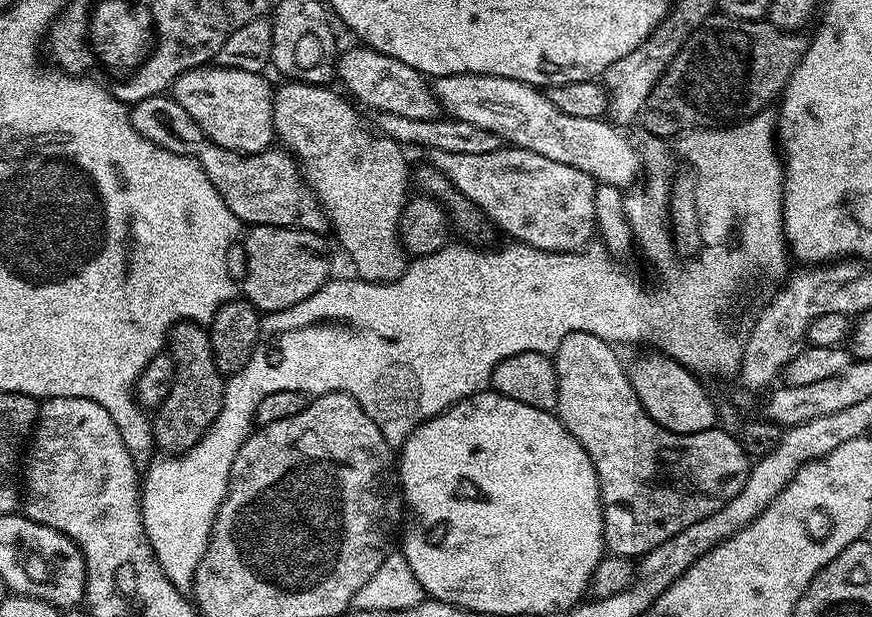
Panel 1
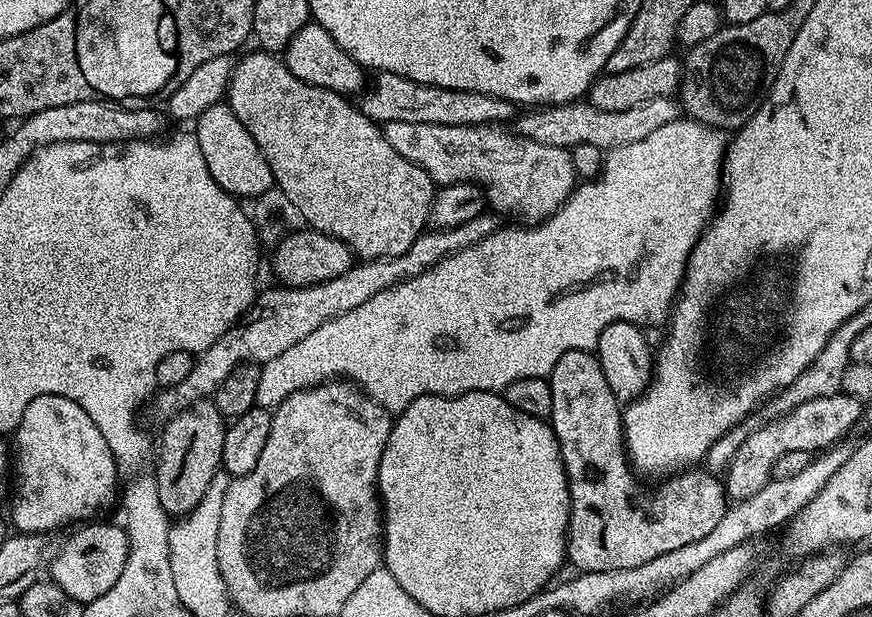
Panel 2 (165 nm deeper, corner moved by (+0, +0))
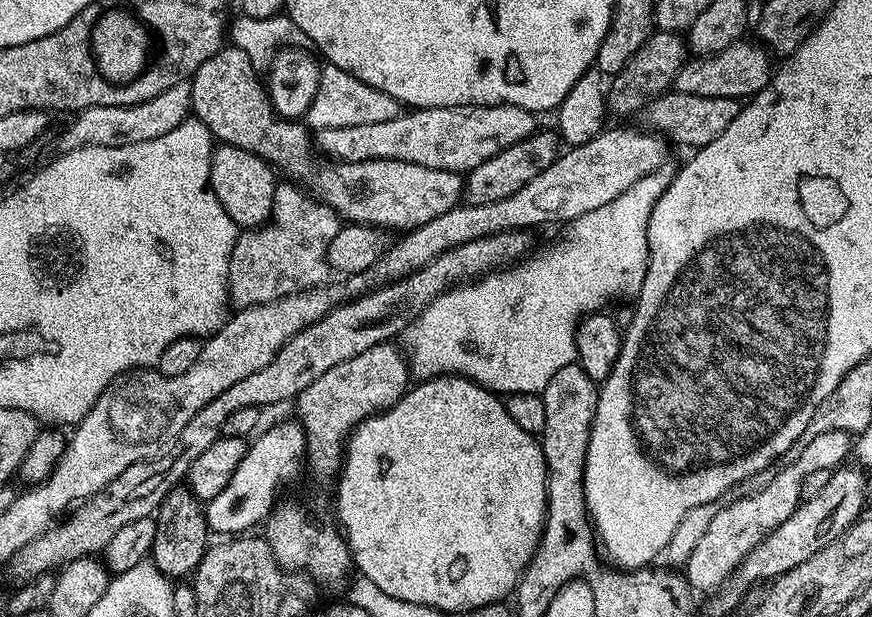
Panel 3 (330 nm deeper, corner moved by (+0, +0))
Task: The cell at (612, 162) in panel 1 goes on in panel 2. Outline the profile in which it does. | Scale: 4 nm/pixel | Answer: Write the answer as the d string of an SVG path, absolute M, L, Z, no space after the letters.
M376 72L373 77L366 91L359 97L361 100L358 100L358 107L362 114L366 114L381 126L389 124L392 120L394 122L426 122L438 126L466 126L467 124L500 126L511 121L518 112L517 105L510 103L509 100L494 98L490 94L430 86L389 72Z

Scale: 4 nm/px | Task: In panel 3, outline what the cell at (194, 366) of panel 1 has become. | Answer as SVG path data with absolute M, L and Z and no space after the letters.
M177 486L168 497L160 503L154 513L156 537L150 553L152 563L169 578L176 576L191 577L202 562L204 551L210 547L210 529L204 517L205 505L197 500L195 494L187 487Z

